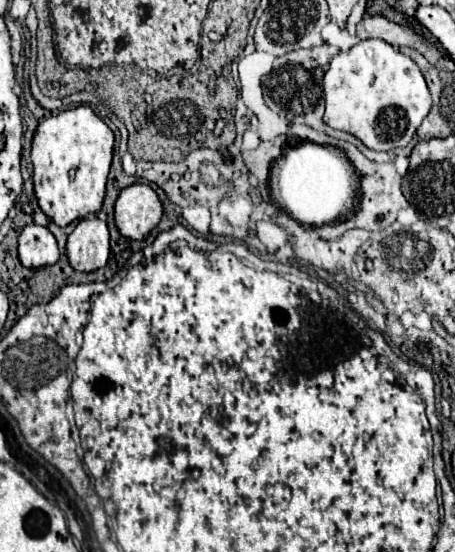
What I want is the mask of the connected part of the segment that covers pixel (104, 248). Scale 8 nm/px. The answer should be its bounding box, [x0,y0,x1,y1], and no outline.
[66,217,110,271]

